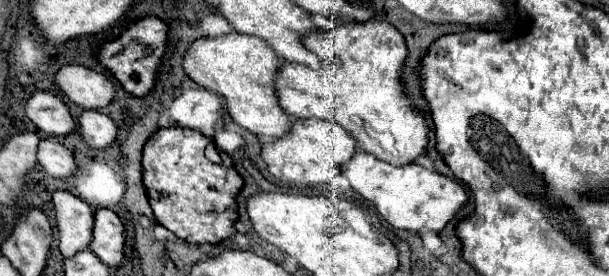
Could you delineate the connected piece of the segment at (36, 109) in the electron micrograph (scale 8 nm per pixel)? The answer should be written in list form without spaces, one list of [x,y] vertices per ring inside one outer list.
[[[36,92],[26,104],[26,116],[46,134],[66,136],[76,124],[62,98],[50,92]]]

